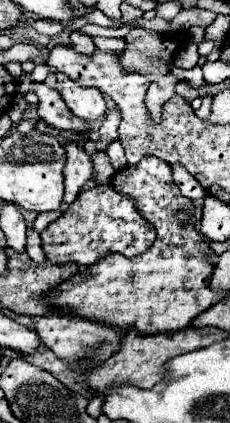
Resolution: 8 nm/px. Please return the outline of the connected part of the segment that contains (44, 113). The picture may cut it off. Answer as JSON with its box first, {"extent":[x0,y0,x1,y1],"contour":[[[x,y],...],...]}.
{"extent":[16,77,91,140],"contour":[[[28,77],[20,79],[16,84],[16,90],[20,95],[26,95],[31,91],[37,92],[37,96],[39,96],[37,112],[45,124],[49,124],[57,130],[71,130],[71,132],[79,134],[83,140],[89,140],[89,134],[91,134],[89,122],[83,122],[77,116],[73,116],[57,90],[53,90],[45,83],[34,84]]]}

